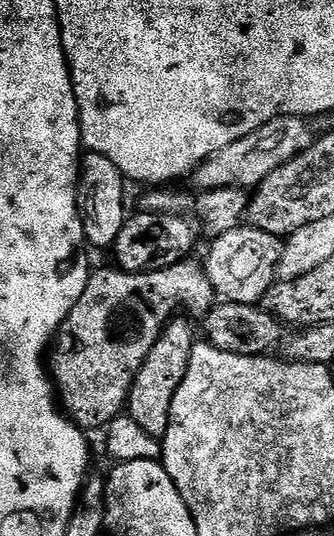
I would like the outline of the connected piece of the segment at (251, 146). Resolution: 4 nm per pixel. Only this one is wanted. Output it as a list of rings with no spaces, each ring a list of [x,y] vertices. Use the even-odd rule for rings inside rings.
[[[279,116],[254,130],[254,134],[246,134],[246,138],[238,138],[238,142],[230,142],[230,146],[222,146],[222,150],[214,150],[210,158],[192,169],[190,181],[200,192],[209,192],[219,188],[243,188],[255,190],[262,181],[270,178],[278,166],[293,160],[299,152],[305,152],[314,143],[311,119],[303,116]]]

